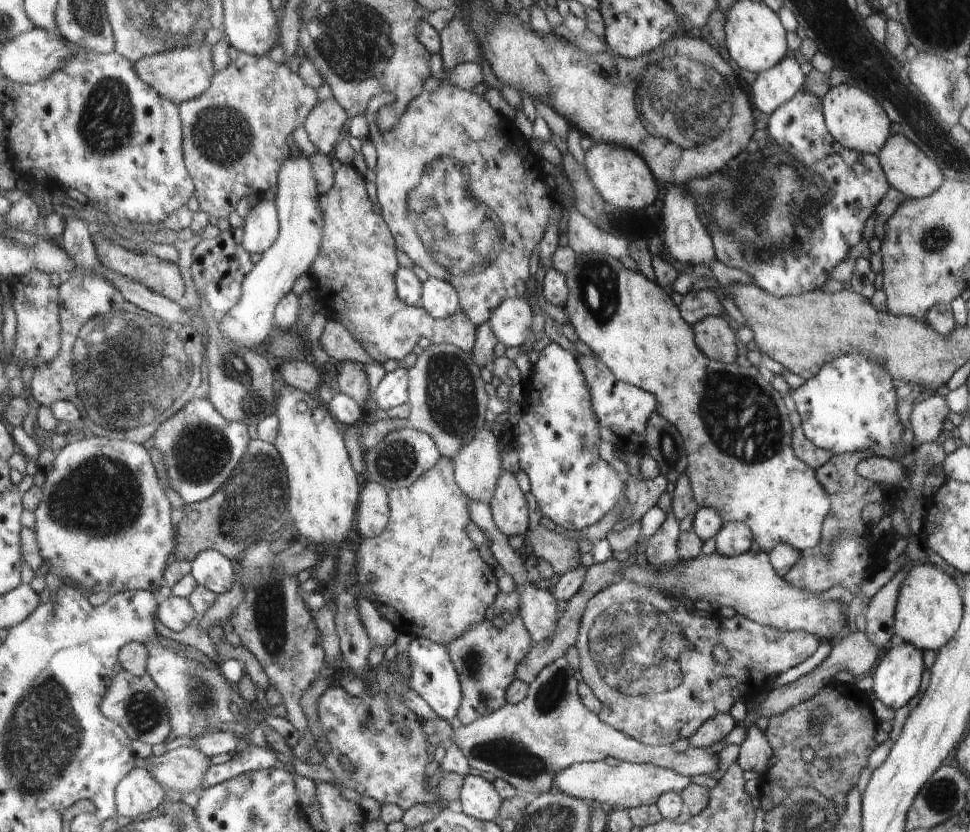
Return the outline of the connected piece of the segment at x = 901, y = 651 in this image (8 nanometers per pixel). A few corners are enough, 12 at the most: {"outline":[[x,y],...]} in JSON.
{"outline":[[897,640],[872,674],[872,690],[895,712],[916,696],[924,660]]}

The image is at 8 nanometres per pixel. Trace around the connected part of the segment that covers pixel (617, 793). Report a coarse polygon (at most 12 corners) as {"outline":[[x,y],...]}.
{"outline":[[650,763],[571,764],[560,793],[608,810],[656,805],[690,778]]}

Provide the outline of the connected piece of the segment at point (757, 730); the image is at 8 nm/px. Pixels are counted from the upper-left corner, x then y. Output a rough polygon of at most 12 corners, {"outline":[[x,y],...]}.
{"outline":[[763,723],[748,727],[737,763],[764,779],[773,756]]}

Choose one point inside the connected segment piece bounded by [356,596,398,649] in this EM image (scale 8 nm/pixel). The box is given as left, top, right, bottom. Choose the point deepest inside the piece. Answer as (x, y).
(381, 632)

